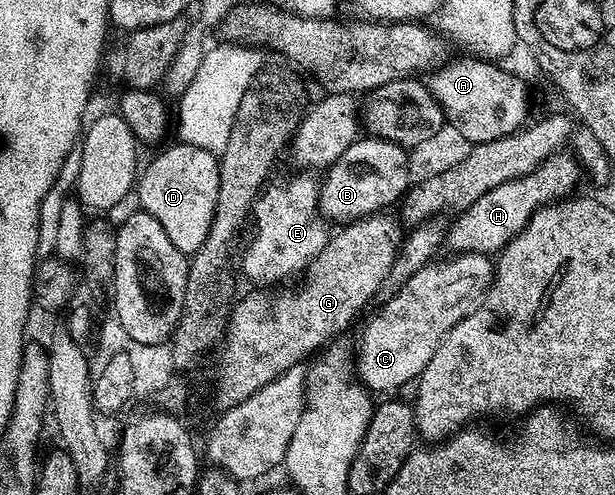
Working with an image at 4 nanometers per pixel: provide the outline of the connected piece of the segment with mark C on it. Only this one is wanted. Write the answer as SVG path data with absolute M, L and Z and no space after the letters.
M461 253L449 258L449 261L433 260L422 267L422 271L410 275L402 288L386 304L379 306L375 310L377 313L365 323L364 330L360 333L360 342L354 348L354 373L366 390L376 395L388 395L391 394L388 393L391 389L400 389L407 381L415 382L426 363L434 359L434 351L438 351L442 339L446 339L449 331L462 323L466 315L473 313L484 298L488 284L492 282L493 258L487 253Z

